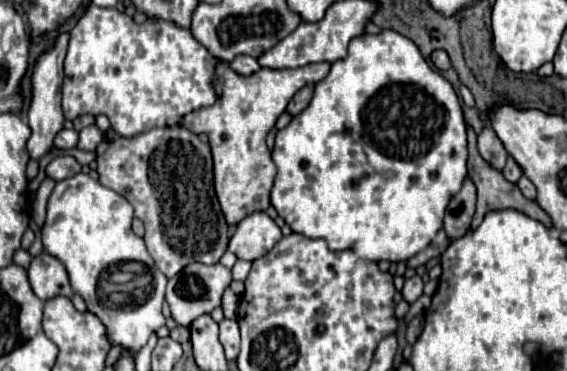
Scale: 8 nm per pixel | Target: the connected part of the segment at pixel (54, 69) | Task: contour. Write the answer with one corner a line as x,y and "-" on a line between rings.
63,32
55,38
55,44
49,52
43,52
35,66
33,66
33,74
31,74
31,104
27,110
27,124
31,128
31,138
27,142
27,150
29,156
33,160
39,160
41,156
45,156
51,146
53,146
53,136
63,128
63,112
61,112
61,82
63,82
63,58
67,52
67,42
69,42
69,34

